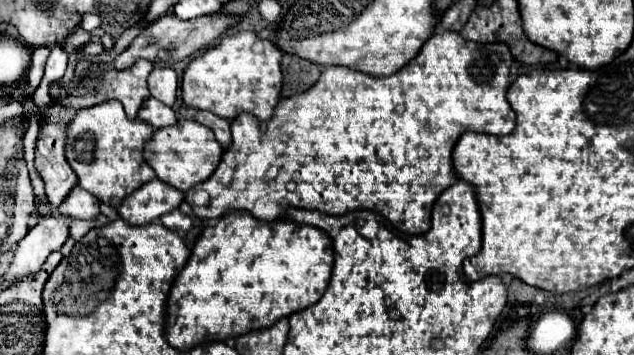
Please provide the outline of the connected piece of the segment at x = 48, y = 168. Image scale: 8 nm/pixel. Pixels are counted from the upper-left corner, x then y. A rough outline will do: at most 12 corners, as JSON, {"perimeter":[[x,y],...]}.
{"perimeter":[[67,123],[39,129],[35,167],[53,207],[77,187],[65,157]]}

